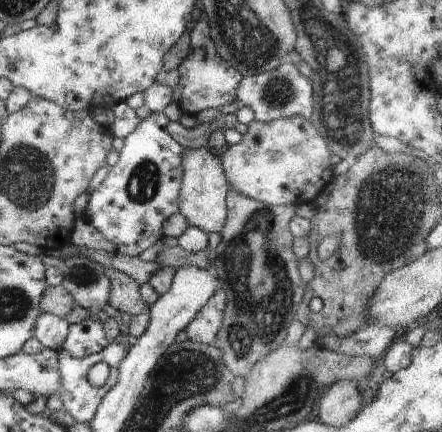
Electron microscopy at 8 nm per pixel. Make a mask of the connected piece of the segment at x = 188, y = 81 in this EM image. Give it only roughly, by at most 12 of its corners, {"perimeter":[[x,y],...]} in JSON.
{"perimeter":[[204,17],[178,66],[183,113],[218,111],[244,76],[218,55]]}

